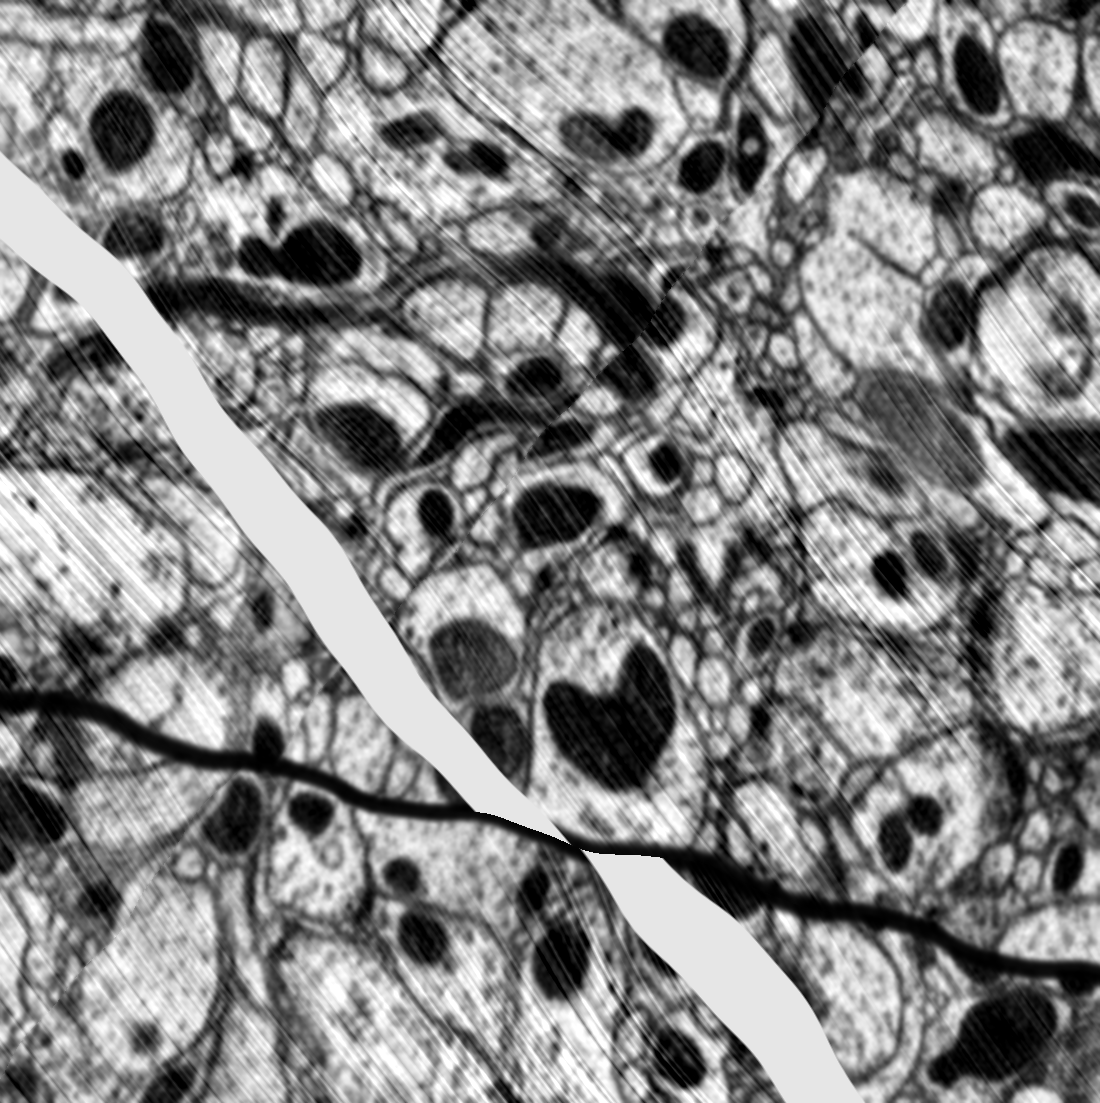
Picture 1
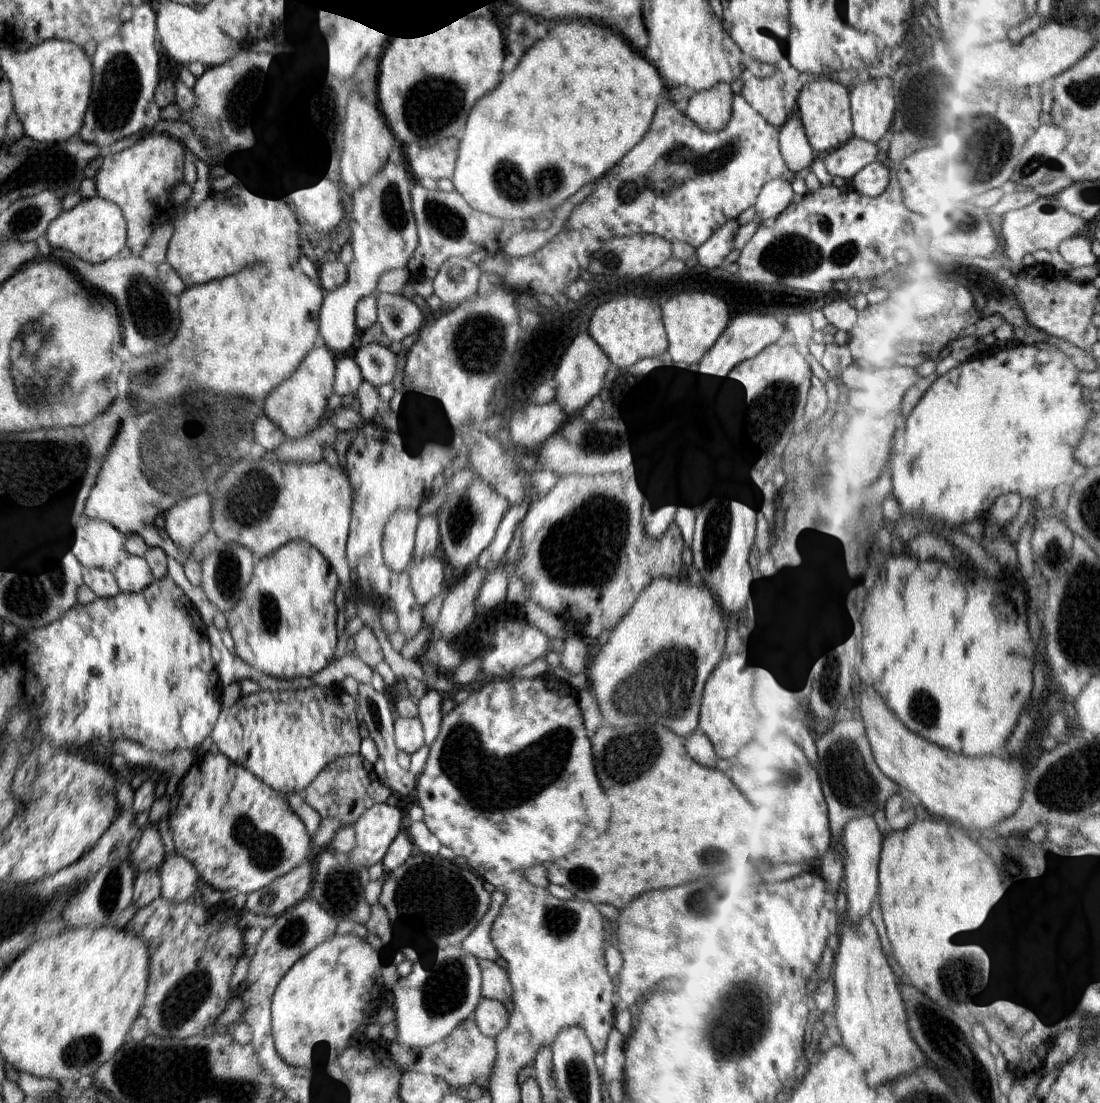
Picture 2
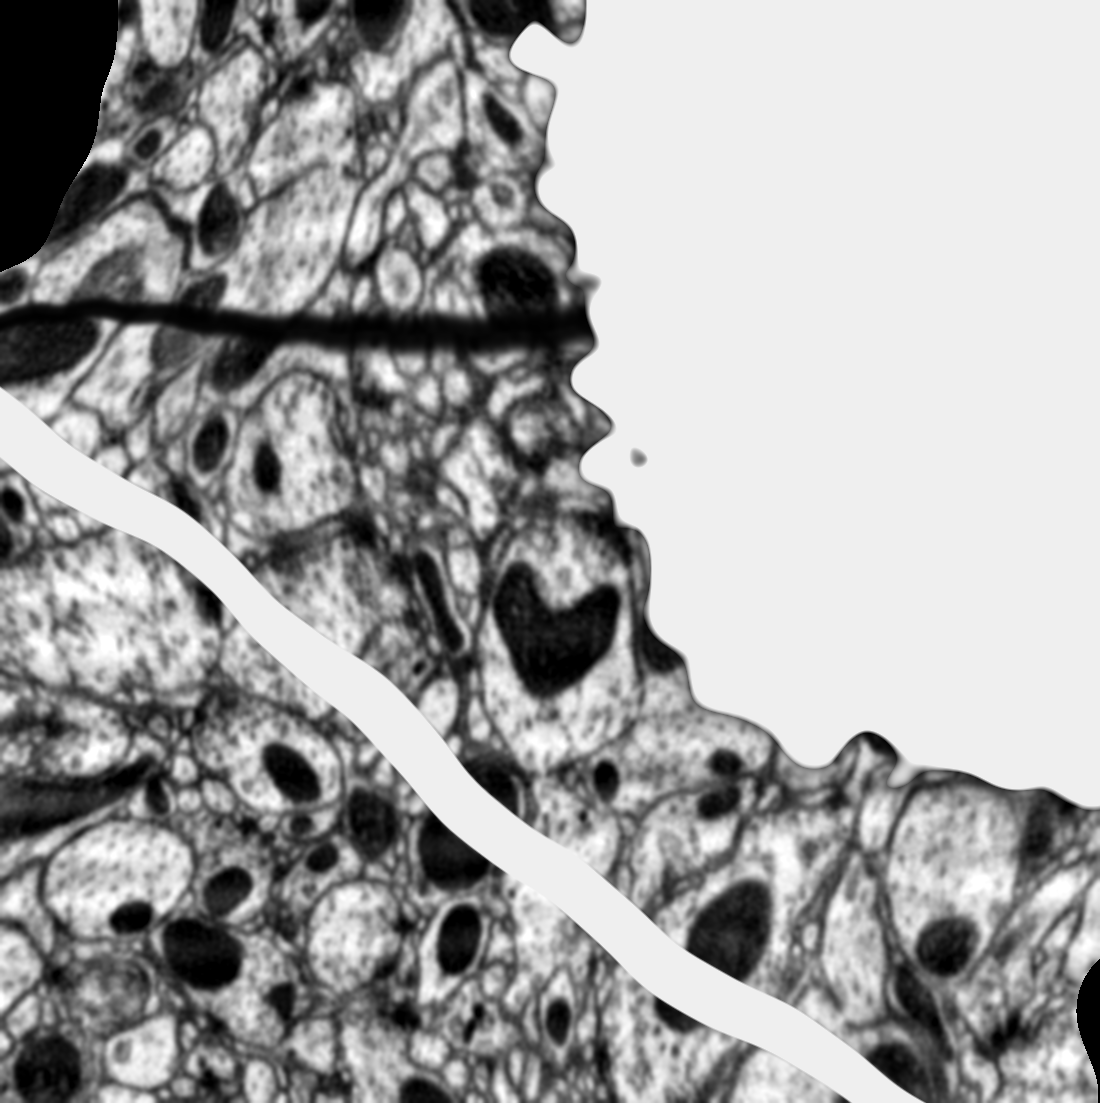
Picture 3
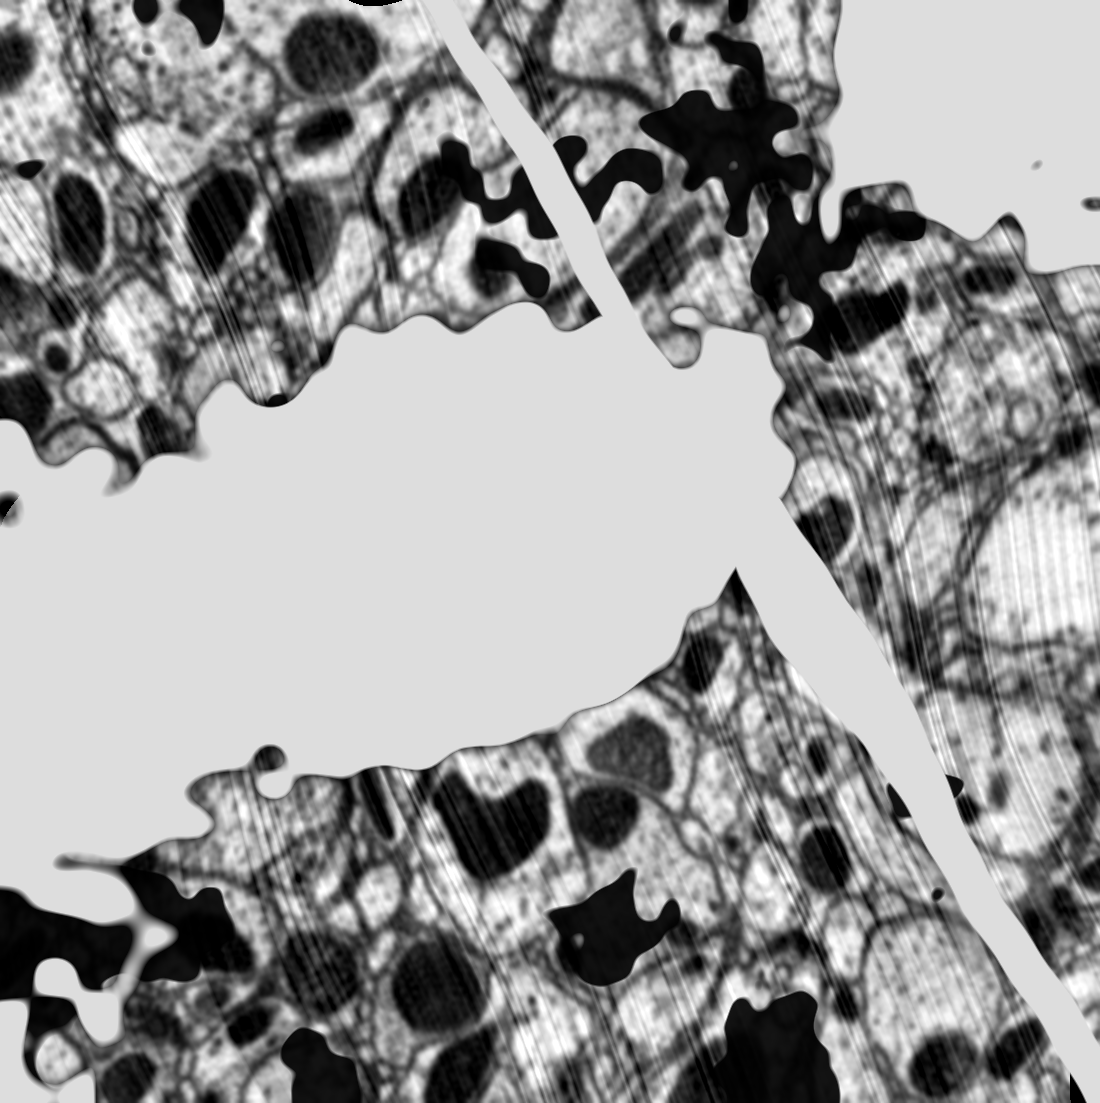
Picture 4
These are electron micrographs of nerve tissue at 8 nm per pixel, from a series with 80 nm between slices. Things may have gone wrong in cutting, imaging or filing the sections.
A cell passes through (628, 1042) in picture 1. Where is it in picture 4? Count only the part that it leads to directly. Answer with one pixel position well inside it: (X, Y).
(501, 1095)

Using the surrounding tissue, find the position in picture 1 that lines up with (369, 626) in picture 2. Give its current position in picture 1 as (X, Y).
(755, 559)

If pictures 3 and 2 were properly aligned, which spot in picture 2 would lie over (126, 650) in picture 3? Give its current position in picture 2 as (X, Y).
(137, 710)

